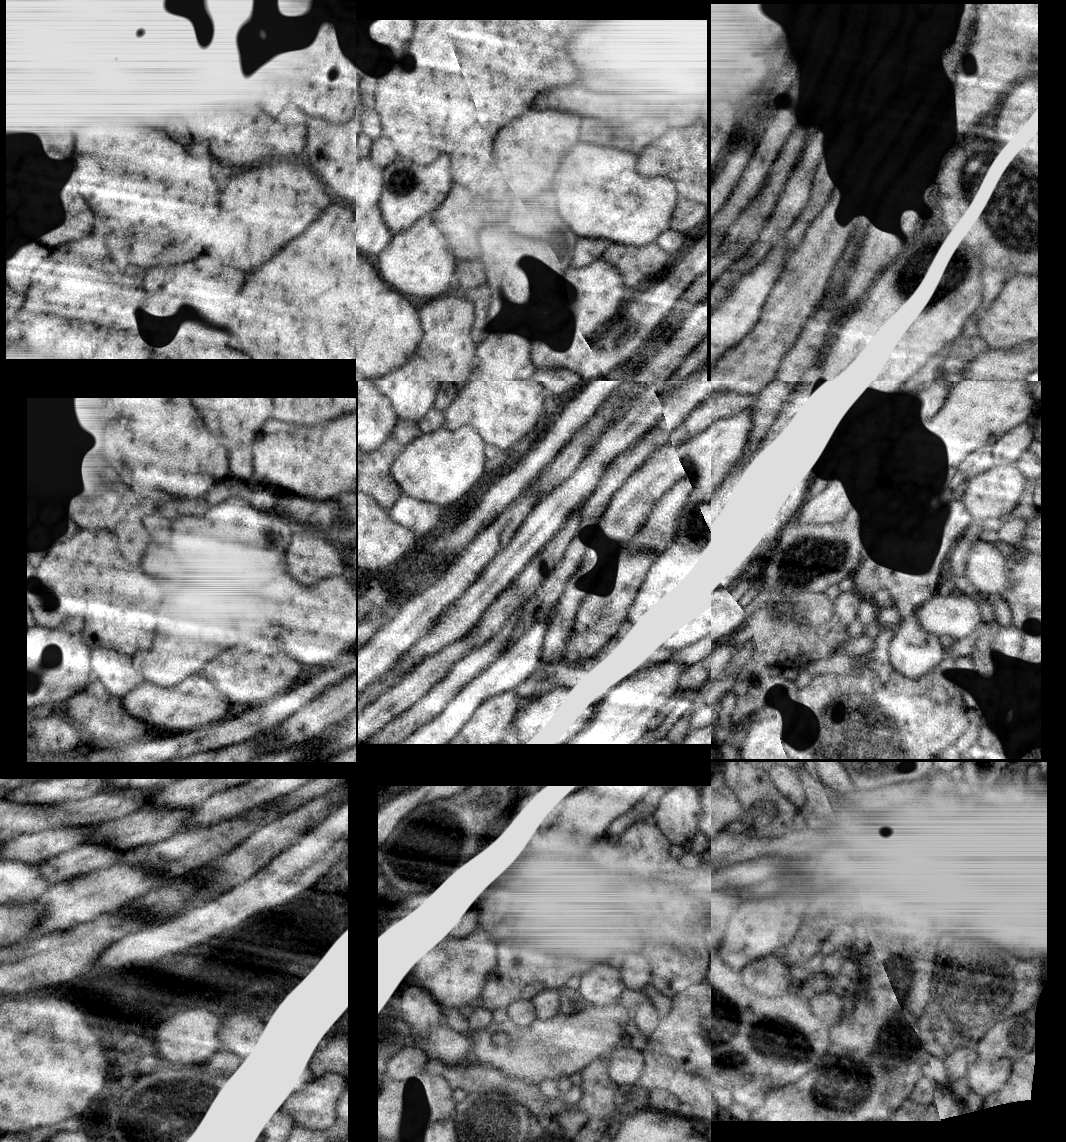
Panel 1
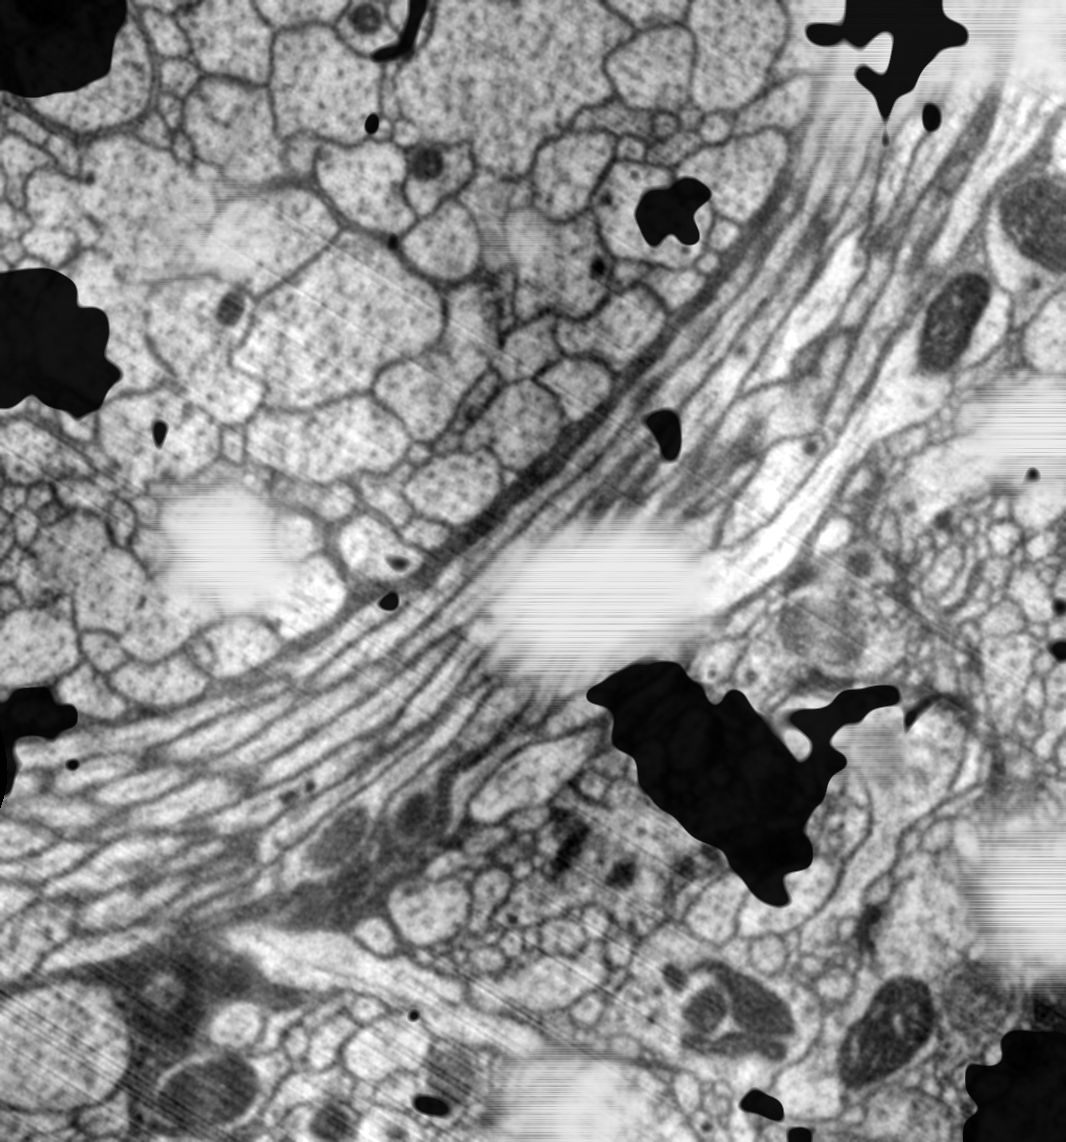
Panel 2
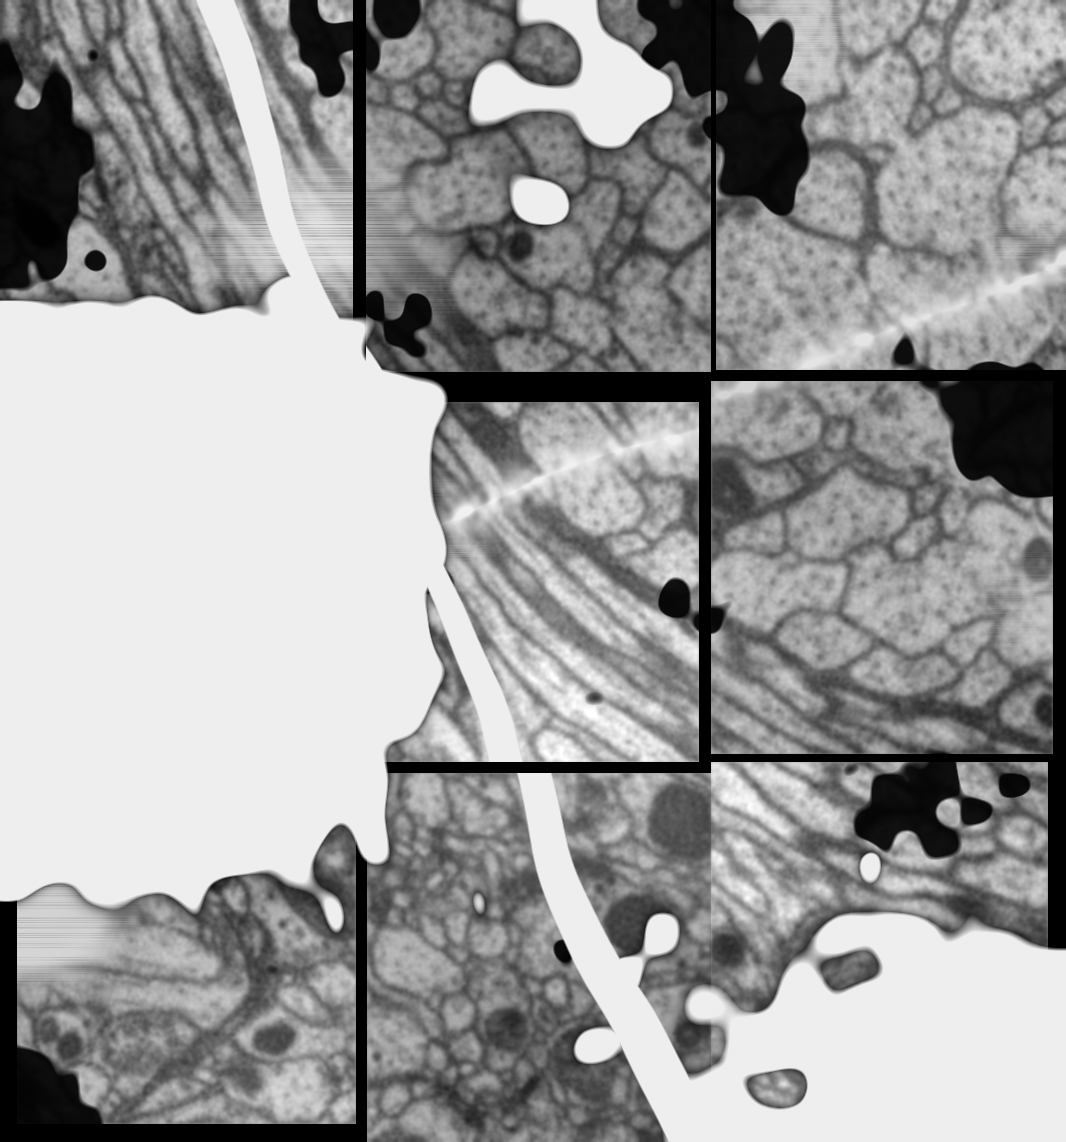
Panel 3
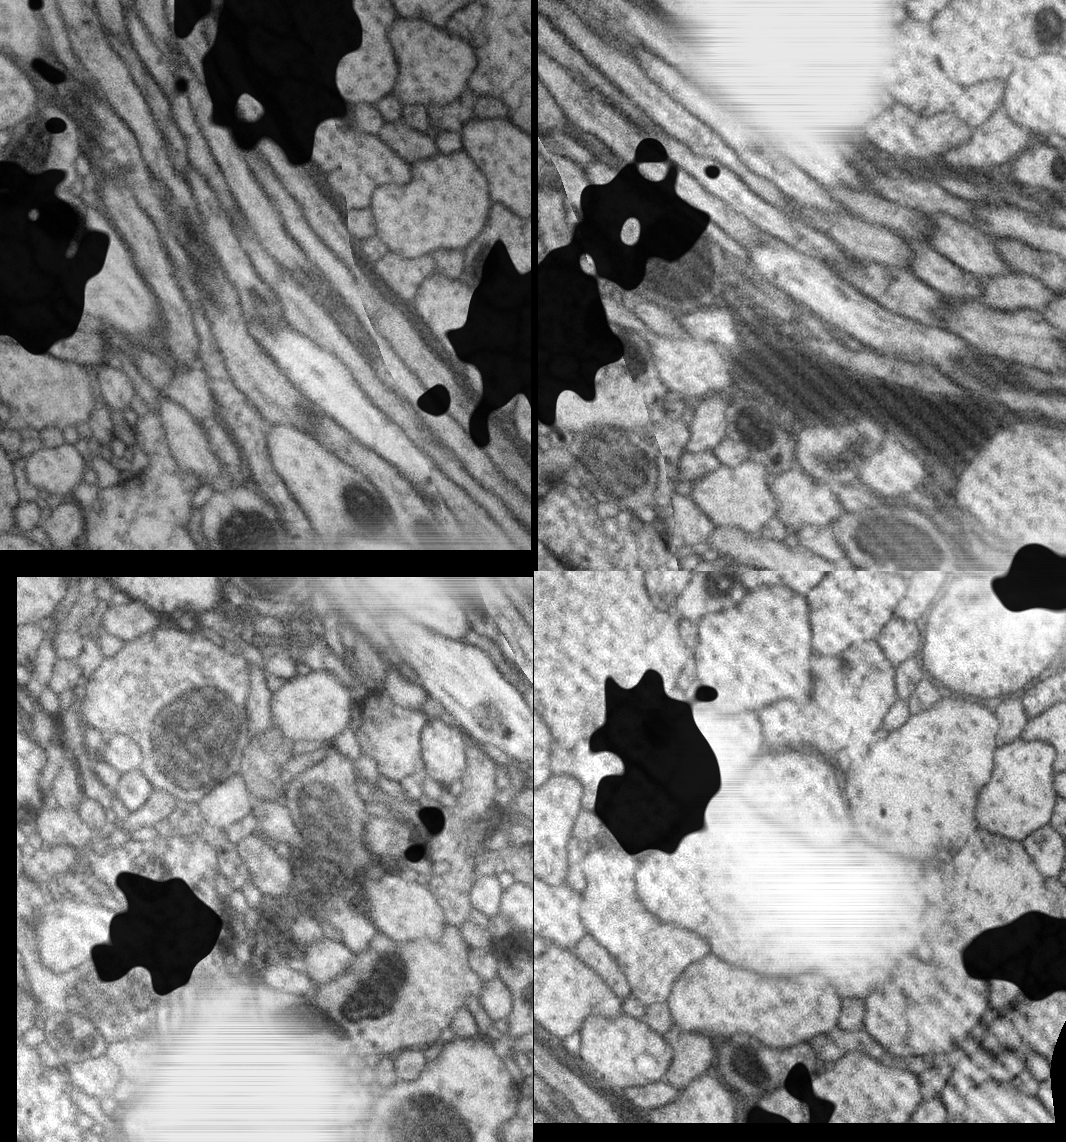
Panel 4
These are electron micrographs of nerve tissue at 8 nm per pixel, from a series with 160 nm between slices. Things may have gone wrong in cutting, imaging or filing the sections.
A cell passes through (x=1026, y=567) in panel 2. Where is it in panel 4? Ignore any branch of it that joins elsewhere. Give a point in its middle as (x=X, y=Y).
(x=66, y=527)

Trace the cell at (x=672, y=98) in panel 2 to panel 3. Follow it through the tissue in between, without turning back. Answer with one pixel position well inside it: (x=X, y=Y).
(x=472, y=43)

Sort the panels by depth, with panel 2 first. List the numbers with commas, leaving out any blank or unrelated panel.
2, 1, 4, 3

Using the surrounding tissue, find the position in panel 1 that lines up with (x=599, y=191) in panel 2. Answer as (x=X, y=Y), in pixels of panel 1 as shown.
(x=566, y=174)

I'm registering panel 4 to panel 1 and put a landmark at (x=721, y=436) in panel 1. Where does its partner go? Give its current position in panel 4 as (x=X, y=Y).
(x=278, y=435)

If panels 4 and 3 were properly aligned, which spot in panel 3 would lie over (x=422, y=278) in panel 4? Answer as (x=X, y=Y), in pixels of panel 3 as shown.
(x=450, y=261)

